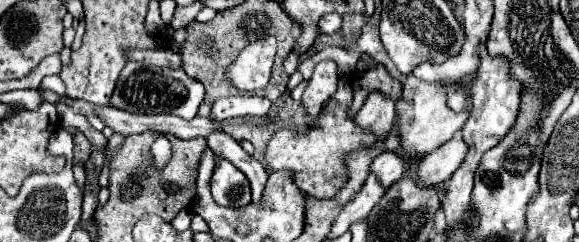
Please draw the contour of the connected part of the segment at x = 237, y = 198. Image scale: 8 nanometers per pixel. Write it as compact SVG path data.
M219 160L211 176L211 194L219 206L245 206L251 202L247 176L229 160Z

